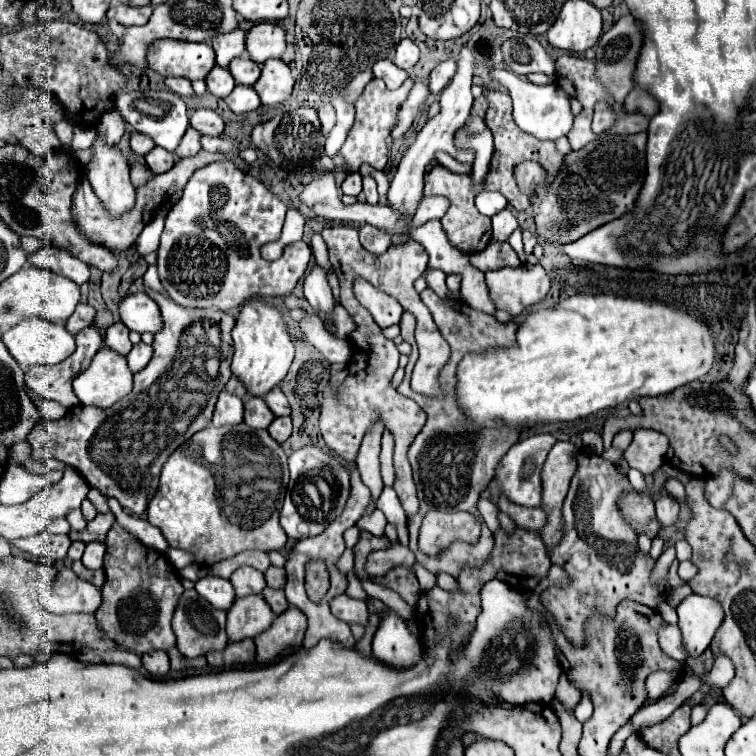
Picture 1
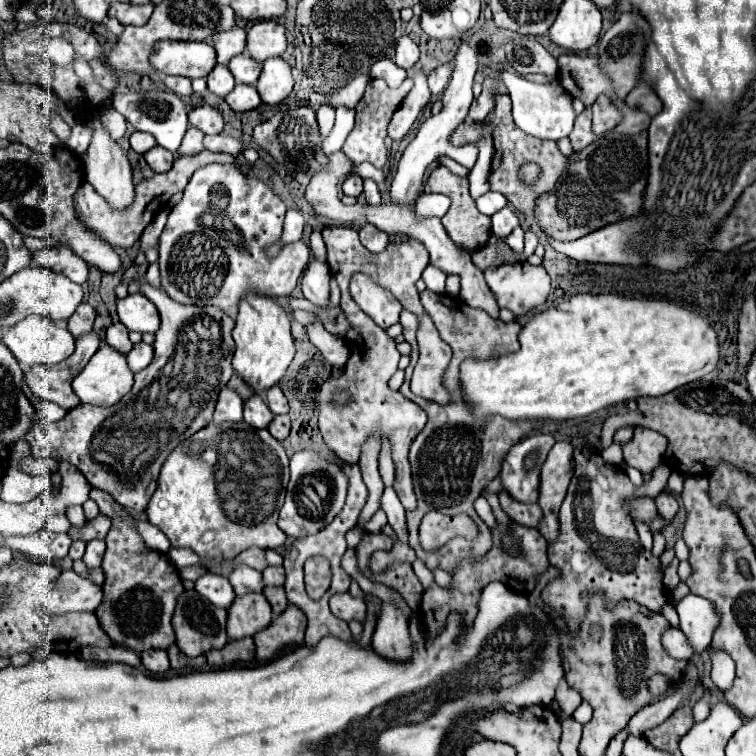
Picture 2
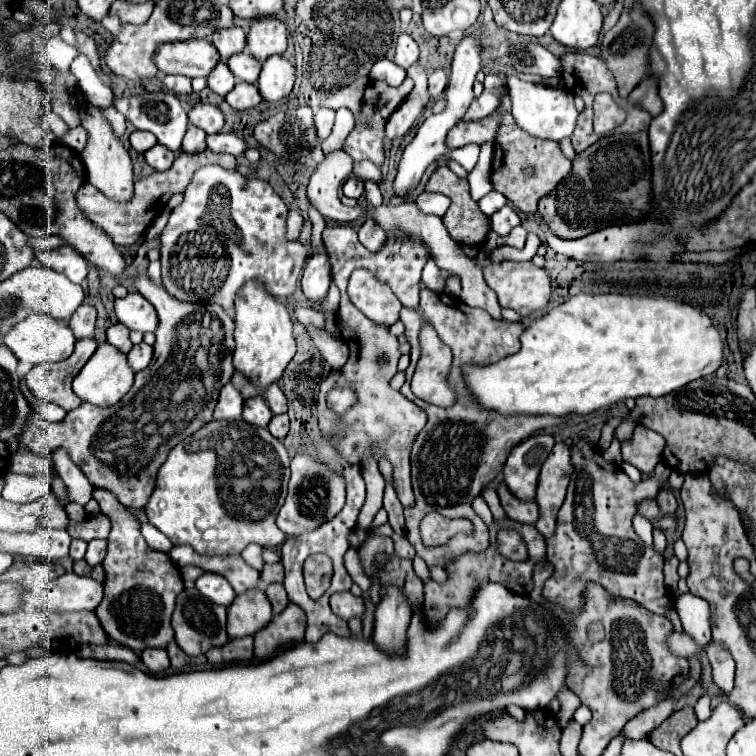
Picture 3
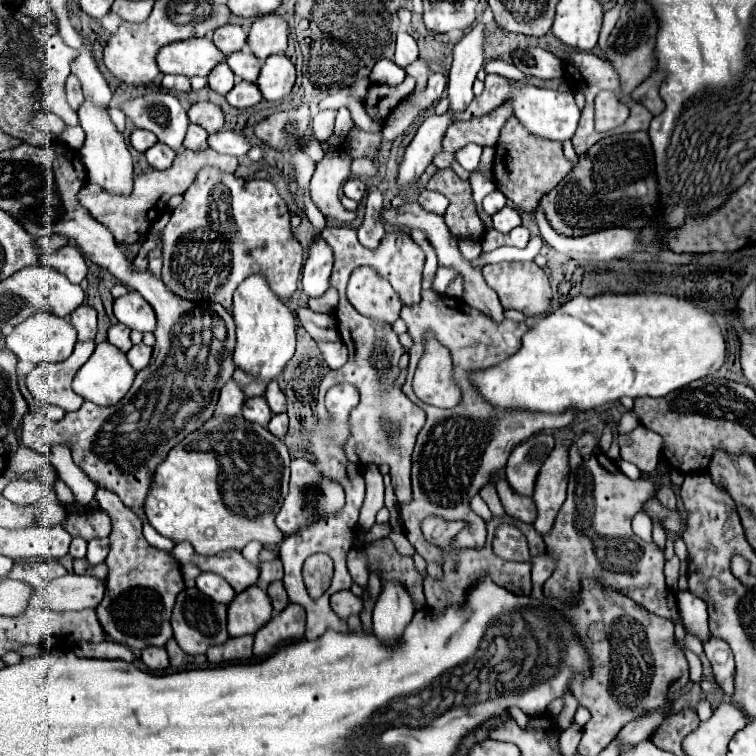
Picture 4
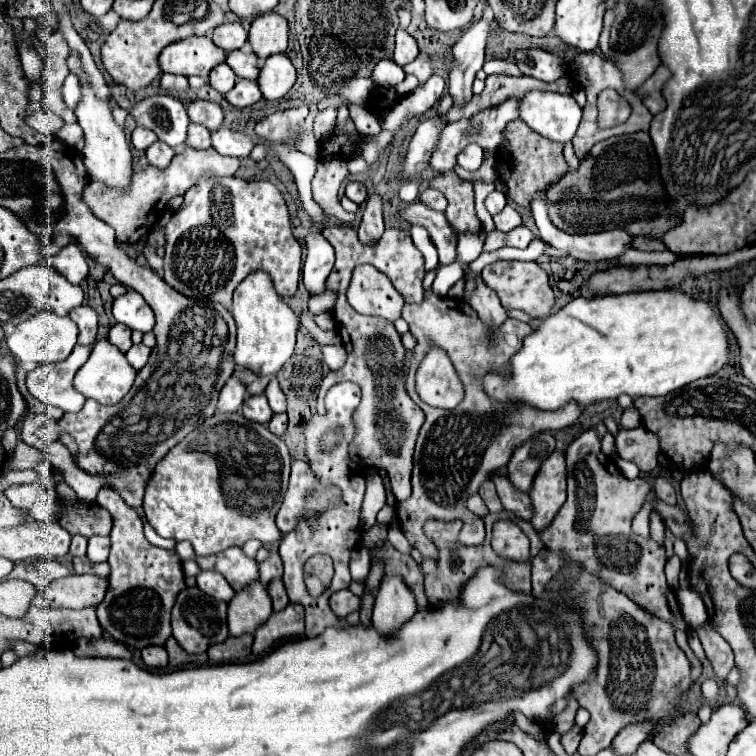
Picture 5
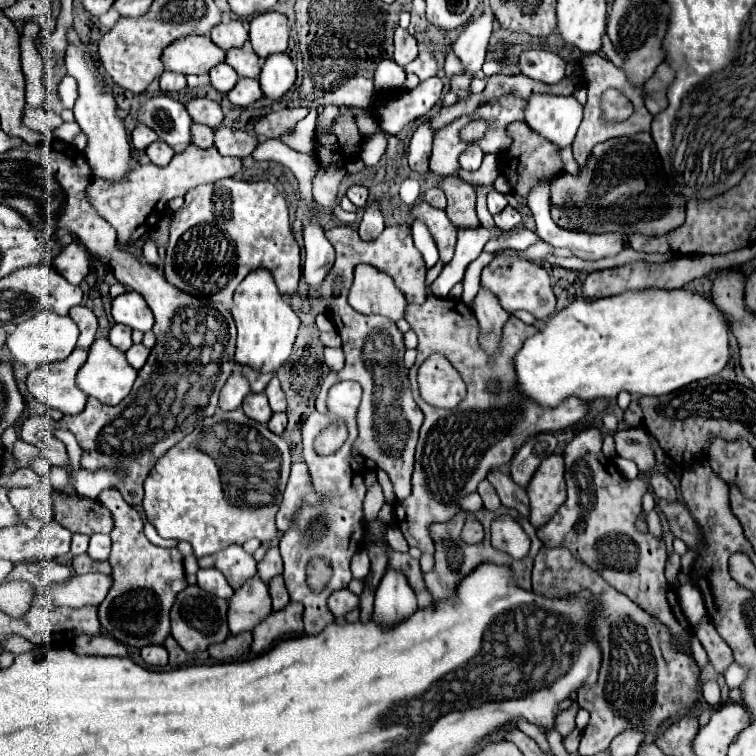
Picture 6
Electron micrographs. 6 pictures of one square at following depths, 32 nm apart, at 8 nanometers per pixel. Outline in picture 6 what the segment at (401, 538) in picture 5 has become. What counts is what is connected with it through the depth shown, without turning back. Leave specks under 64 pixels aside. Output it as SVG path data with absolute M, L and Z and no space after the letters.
M389 526L386 530L385 538L392 549L403 553L409 551L407 541L397 527Z

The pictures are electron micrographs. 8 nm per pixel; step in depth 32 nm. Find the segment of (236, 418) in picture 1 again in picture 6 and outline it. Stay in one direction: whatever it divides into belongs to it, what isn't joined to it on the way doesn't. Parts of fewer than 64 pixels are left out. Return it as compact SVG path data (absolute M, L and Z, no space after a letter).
M236 368L232 372L232 376L226 380L226 384L224 384L222 392L220 392L220 408L222 410L240 408L242 400L246 398L246 394L250 394L248 380L244 380L244 376L240 376L240 368Z

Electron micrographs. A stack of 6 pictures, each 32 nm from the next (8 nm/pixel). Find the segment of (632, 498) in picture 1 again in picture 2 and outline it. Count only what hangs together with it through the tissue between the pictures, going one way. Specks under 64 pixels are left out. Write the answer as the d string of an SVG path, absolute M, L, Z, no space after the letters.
M636 498L630 502L632 504L632 518L638 518L638 520L644 520L650 524L652 532L656 530L662 530L668 526L668 522L658 514L656 510L656 504L652 498Z

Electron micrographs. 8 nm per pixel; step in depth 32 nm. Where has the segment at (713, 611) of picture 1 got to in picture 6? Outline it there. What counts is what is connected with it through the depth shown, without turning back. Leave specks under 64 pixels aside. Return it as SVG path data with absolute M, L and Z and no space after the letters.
M688 580L686 584L682 584L678 588L678 600L680 600L680 606L692 626L704 618L704 614L706 614L704 600L702 600L700 590L692 584L692 580Z

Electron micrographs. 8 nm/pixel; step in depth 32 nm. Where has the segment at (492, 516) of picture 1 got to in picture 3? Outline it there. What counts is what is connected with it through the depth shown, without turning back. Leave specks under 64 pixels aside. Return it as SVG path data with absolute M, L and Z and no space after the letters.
M476 496L474 498L474 502L472 502L472 508L474 508L474 512L486 522L486 524L490 524L494 518L492 518L492 512L490 512L490 508L488 508L488 504L484 502L484 498L482 496Z

